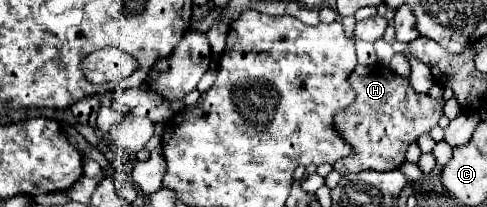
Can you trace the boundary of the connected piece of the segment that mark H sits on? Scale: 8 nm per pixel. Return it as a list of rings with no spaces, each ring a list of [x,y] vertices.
[[[359,64],[349,76],[349,84],[355,90],[355,102],[339,110],[333,118],[337,134],[351,146],[351,154],[333,164],[339,174],[361,172],[369,168],[379,172],[397,168],[405,160],[409,144],[437,126],[439,118],[443,116],[443,100],[417,94],[407,78],[393,74],[389,68],[379,68],[379,64]]]

